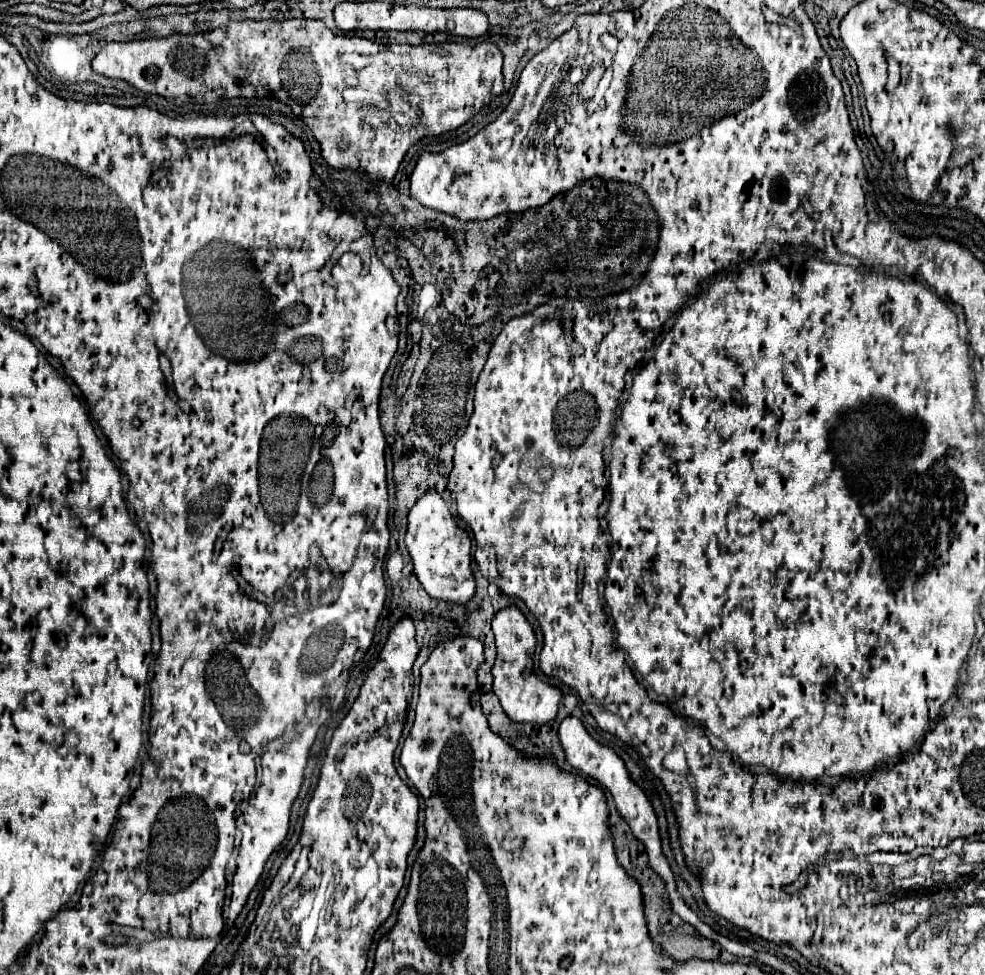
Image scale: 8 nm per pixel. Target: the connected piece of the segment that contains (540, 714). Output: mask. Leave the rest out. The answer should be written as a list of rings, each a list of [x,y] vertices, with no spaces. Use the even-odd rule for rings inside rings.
[[[517,606],[499,610],[493,620],[493,634],[497,640],[497,660],[493,664],[493,692],[499,696],[505,714],[515,722],[537,722],[545,724],[557,716],[561,704],[561,690],[553,684],[543,682],[533,672],[533,654],[535,654],[535,632],[523,612]]]

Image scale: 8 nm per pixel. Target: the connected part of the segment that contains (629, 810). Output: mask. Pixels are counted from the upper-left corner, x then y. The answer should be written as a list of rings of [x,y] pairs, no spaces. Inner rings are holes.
[[[571,716],[561,722],[559,738],[561,738],[563,750],[565,750],[565,754],[567,754],[567,762],[569,762],[575,770],[579,770],[579,772],[583,772],[585,776],[591,776],[593,780],[597,780],[601,786],[605,786],[605,790],[609,790],[609,792],[613,794],[615,806],[617,806],[619,814],[621,814],[621,816],[627,820],[627,824],[631,826],[633,836],[639,838],[639,840],[645,844],[647,854],[649,854],[649,864],[651,864],[651,868],[665,880],[667,892],[669,892],[669,896],[671,896],[671,906],[673,906],[673,910],[675,910],[685,922],[689,922],[691,926],[695,926],[701,936],[705,936],[705,938],[721,944],[723,950],[727,950],[727,952],[731,952],[731,954],[735,954],[735,956],[747,956],[747,958],[753,956],[753,958],[755,958],[755,950],[747,948],[745,944],[735,942],[735,939],[731,939],[726,935],[717,934],[709,924],[701,922],[699,916],[685,904],[683,896],[677,892],[675,876],[673,876],[673,872],[671,872],[671,868],[669,868],[669,864],[667,864],[667,860],[665,860],[665,856],[663,856],[663,852],[661,852],[661,836],[659,836],[659,824],[657,824],[655,810],[653,810],[653,806],[651,806],[647,794],[645,794],[645,792],[633,782],[633,778],[629,776],[629,772],[627,772],[625,762],[621,760],[621,756],[619,756],[615,750],[611,750],[609,746],[603,746],[603,744],[599,744],[597,740],[593,740],[593,738],[587,734],[587,730],[583,728],[583,724],[581,724],[577,718],[571,718]]]

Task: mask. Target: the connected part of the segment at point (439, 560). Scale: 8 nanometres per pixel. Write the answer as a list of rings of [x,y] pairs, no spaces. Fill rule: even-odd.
[[[429,490],[411,508],[405,546],[413,560],[413,574],[431,598],[457,604],[471,600],[475,594],[475,580],[471,572],[471,540],[467,532],[455,524],[449,506],[435,490]]]

